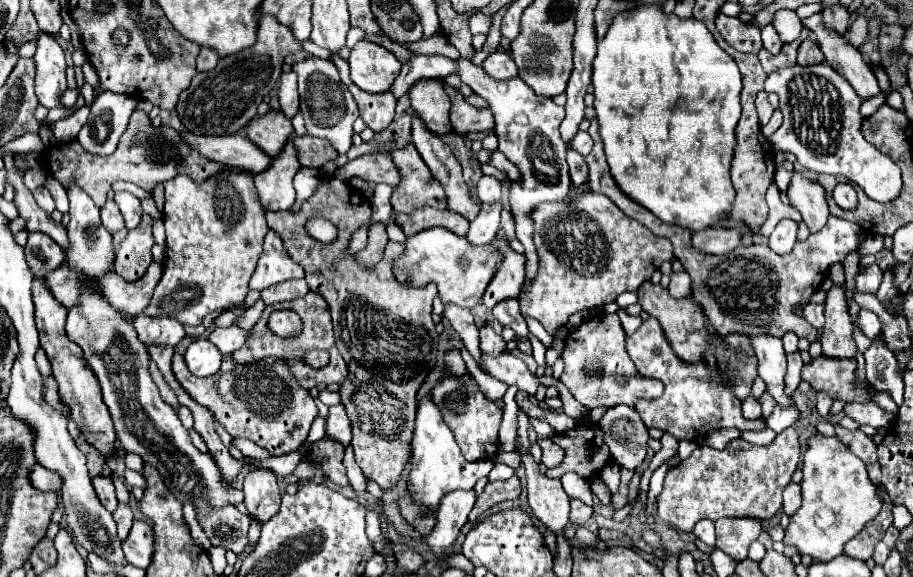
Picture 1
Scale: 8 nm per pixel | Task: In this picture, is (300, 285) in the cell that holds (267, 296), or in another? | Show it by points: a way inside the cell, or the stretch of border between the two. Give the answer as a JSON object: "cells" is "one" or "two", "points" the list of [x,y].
{"cells":"one","points":[[283,293]]}

